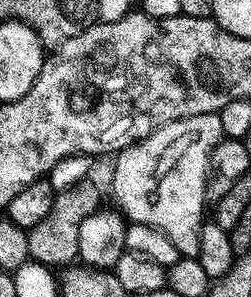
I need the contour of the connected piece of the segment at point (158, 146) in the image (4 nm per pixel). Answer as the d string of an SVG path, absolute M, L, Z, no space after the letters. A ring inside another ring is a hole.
M219 114L199 115L179 119L168 123L165 127L157 127L139 143L124 148L115 156L116 164L112 167L112 195L116 198L115 206L119 214L128 223L141 223L158 229L166 237L170 237L170 241L174 241L181 256L194 257L198 253L200 226L206 222L204 190L210 165L210 153L224 138L226 138L224 126Z

